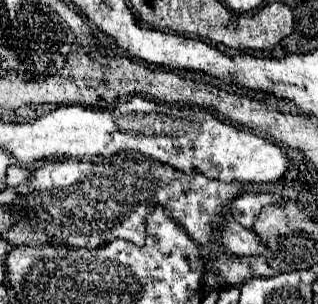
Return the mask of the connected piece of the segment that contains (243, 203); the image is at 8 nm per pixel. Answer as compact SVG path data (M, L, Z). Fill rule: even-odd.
M244 193L240 195L234 205L232 205L232 217L246 229L250 229L254 225L256 215L260 213L260 209L268 203L274 203L276 199L268 193Z

